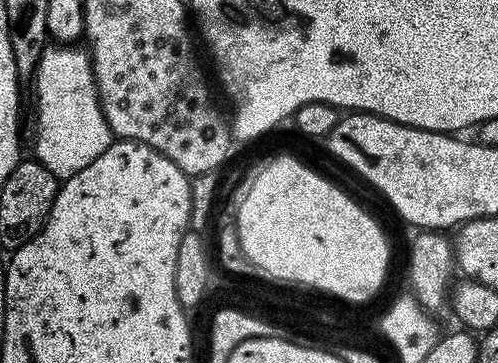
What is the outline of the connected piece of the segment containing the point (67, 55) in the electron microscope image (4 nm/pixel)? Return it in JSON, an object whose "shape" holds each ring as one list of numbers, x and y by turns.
{"shape":[[51,45,40,56,40,64,32,79,34,114,38,117,38,123,34,126,33,157,59,180,71,178,73,174,80,172,80,168,88,168,88,164,92,164,92,160,96,160,100,152,107,150,112,141,110,125,102,111,102,102,94,83,94,68,90,65,89,53,85,49,76,49,78,48,73,45]]}

